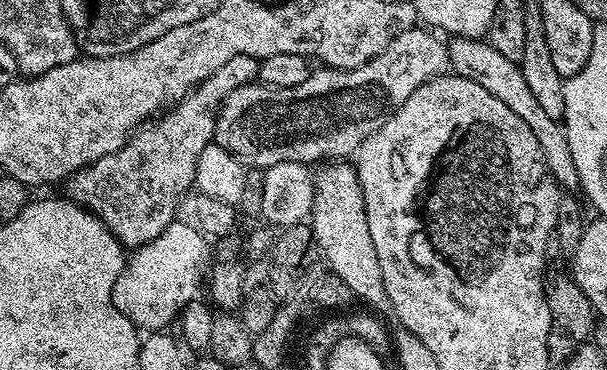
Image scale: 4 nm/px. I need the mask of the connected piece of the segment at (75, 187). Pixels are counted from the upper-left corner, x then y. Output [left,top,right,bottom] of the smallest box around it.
[67,55,258,249]

